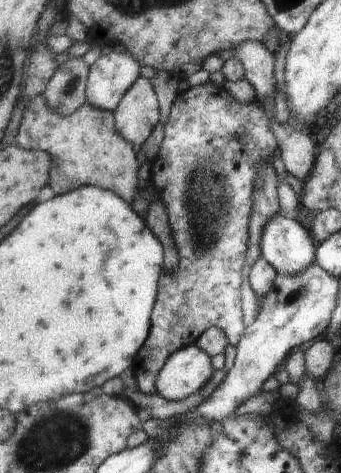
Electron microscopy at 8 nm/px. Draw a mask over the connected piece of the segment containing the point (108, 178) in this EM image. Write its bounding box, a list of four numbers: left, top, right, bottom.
[16,95,137,204]

